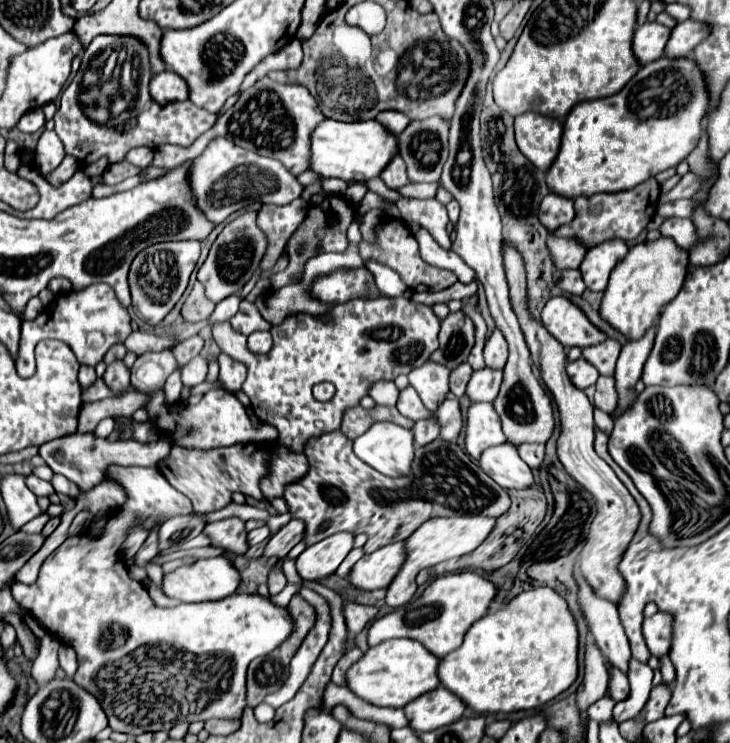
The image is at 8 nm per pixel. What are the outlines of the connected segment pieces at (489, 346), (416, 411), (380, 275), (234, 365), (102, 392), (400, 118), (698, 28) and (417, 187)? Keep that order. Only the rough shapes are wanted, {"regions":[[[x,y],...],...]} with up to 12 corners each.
{"regions":[[[495,329],[485,343],[485,363],[501,369],[507,363],[509,345]],[[411,385],[399,391],[397,409],[413,421],[427,417]],[[367,261],[377,289],[385,297],[409,297],[393,269]],[[219,355],[219,381],[225,391],[239,391],[245,365]],[[97,379],[85,393],[83,401],[99,401],[113,397],[103,385]],[[381,111],[377,121],[395,135],[411,123],[399,111]],[[687,19],[669,37],[665,55],[687,57],[709,35],[709,25]],[[413,183],[399,189],[403,197],[431,199],[439,183]]]}

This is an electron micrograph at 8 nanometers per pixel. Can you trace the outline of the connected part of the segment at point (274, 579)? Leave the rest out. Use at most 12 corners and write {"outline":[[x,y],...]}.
{"outline":[[283,559],[271,569],[267,587],[271,595],[281,593],[287,585]]}

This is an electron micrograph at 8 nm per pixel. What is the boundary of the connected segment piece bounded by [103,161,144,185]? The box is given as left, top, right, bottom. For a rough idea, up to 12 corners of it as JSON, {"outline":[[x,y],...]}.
{"outline":[[127,161],[109,166],[104,183],[115,185],[144,169]]}

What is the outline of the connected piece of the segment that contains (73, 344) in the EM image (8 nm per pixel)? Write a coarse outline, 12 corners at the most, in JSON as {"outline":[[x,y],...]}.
{"outline":[[109,285],[67,293],[23,321],[17,373],[43,339],[95,367],[131,335]]}

